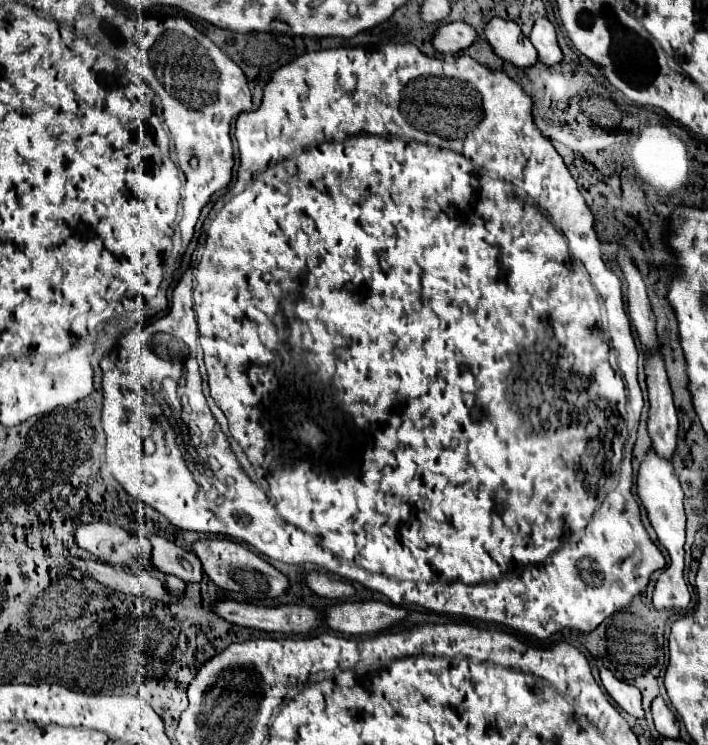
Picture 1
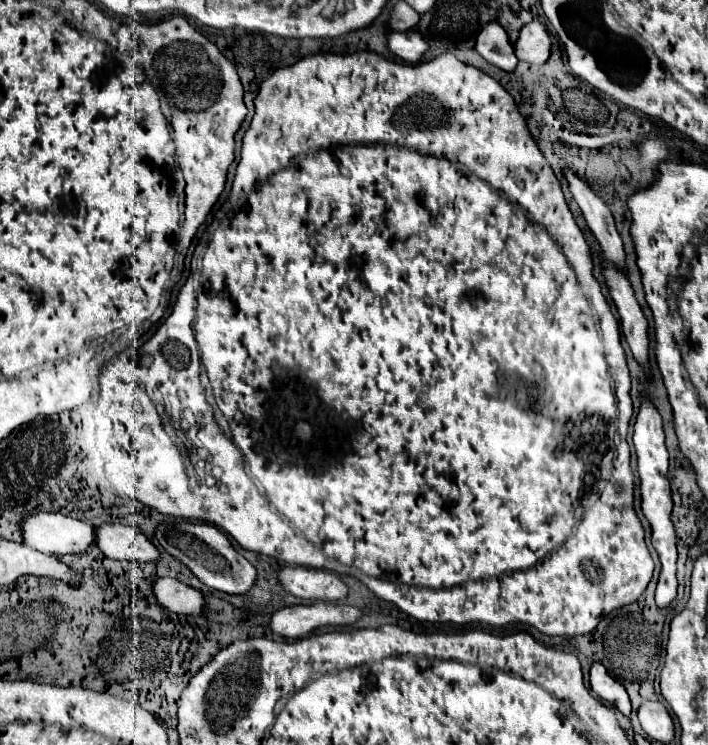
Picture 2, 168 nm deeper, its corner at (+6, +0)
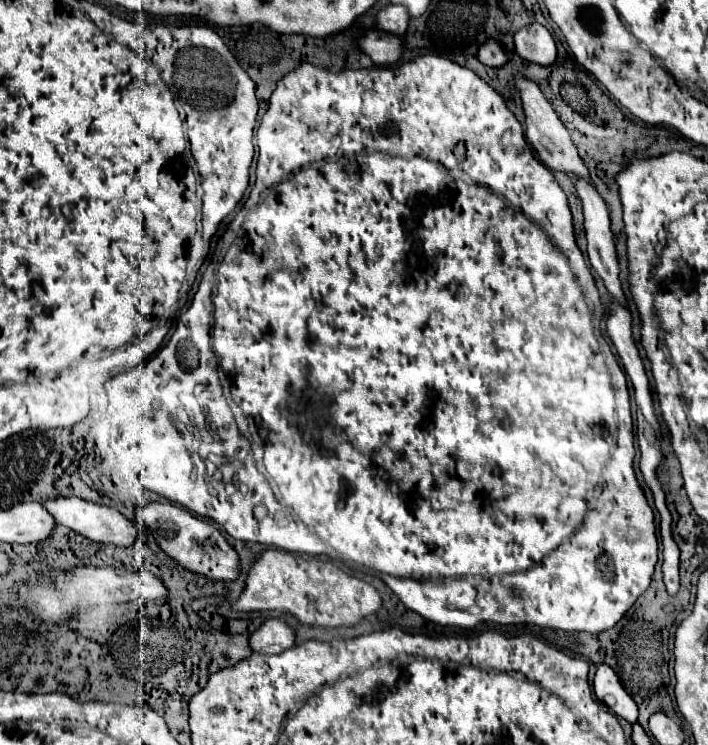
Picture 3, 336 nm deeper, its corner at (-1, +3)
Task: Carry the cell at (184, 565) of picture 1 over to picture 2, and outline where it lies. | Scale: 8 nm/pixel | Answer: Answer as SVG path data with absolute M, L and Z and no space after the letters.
M103 524L97 530L95 544L99 550L113 560L135 560L135 562L157 562L159 548L141 530L127 524Z

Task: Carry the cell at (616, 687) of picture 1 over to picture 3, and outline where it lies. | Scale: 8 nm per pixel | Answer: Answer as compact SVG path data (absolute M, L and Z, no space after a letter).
M598 665L596 677L594 677L594 693L598 701L602 701L614 715L626 719L628 723L636 723L638 707L622 687L620 677L614 673L612 667Z

